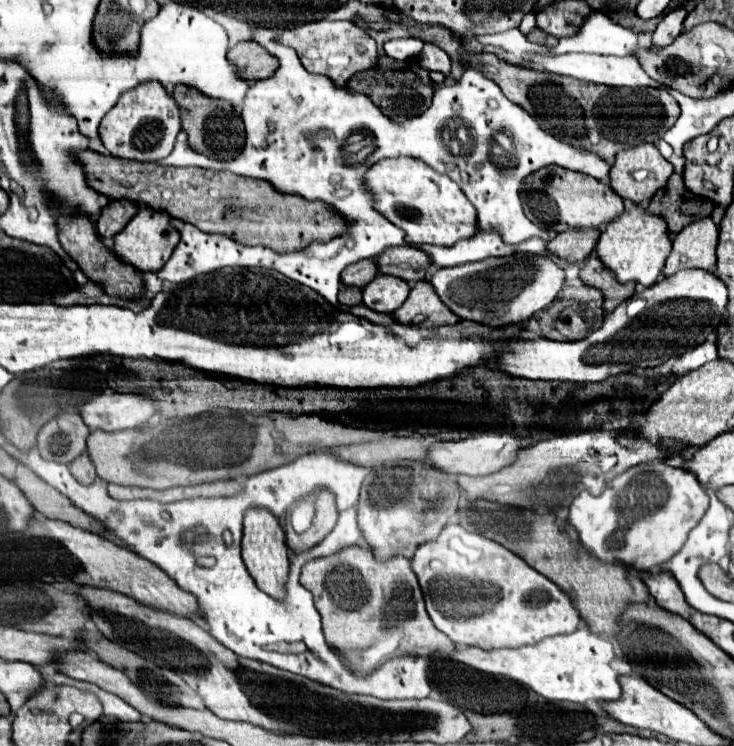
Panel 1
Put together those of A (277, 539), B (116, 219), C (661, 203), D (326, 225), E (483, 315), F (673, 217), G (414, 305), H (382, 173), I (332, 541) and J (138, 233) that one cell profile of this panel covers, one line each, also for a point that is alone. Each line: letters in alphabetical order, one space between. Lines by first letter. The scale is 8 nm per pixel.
A
B
C F
D
E
G
H
I
J

